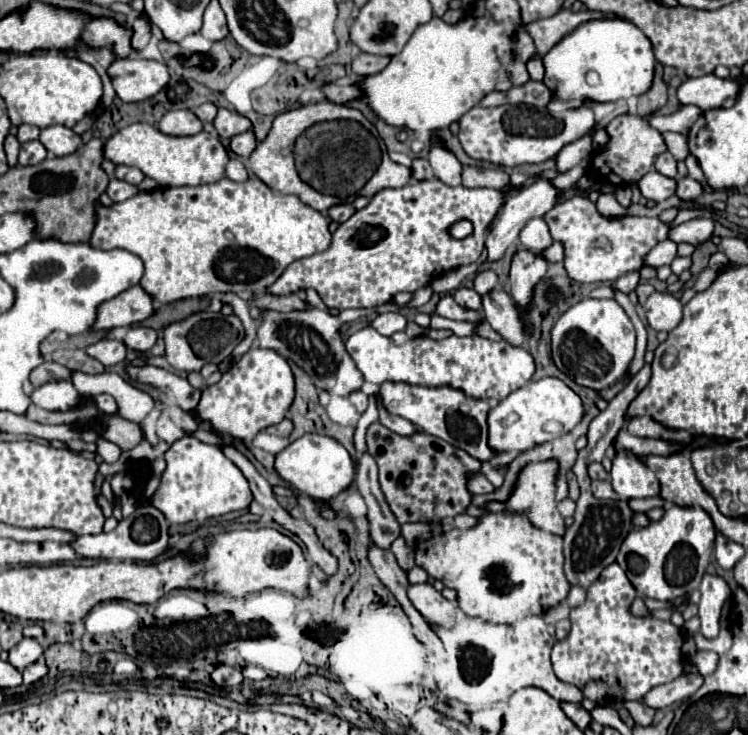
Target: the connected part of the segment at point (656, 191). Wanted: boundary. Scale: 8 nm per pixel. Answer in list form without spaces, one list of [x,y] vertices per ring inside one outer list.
[[[657,170],[647,172],[637,184],[641,188],[641,194],[647,200],[655,200],[655,202],[671,198],[675,194],[675,190],[677,190],[677,180],[675,178],[667,178],[663,174],[659,174]]]

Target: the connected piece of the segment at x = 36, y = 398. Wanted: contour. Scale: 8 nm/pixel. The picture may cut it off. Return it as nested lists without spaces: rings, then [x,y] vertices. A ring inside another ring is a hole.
[[[51,380],[33,390],[31,402],[45,410],[71,410],[79,402],[79,392],[67,380]]]

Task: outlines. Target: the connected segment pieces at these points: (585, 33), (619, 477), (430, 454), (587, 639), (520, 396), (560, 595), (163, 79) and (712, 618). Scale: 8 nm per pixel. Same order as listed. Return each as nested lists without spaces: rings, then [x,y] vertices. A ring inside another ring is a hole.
[[[591,20],[567,34],[543,56],[545,84],[553,90],[553,100],[565,106],[581,106],[583,100],[615,102],[643,94],[653,80],[655,58],[649,38],[627,20]],[[595,76],[595,84],[591,82]]]
[[[617,454],[613,458],[611,484],[623,500],[659,496],[661,492],[657,476],[645,464],[641,464],[637,458],[629,454]]]
[[[375,422],[367,430],[367,450],[379,464],[379,484],[387,498],[387,504],[391,506],[391,512],[395,514],[399,524],[405,522],[439,522],[443,518],[455,518],[457,514],[463,514],[473,500],[473,494],[467,488],[467,482],[473,474],[481,474],[481,462],[471,458],[465,450],[459,450],[441,438],[435,438],[425,432],[415,432],[411,436],[401,436],[385,428],[383,424]]]
[[[617,562],[607,566],[601,572],[601,576],[587,590],[585,604],[571,610],[569,636],[565,640],[555,642],[555,646],[553,646],[551,662],[553,662],[553,670],[555,670],[559,680],[569,682],[577,688],[583,688],[587,682],[601,680],[603,684],[607,684],[607,688],[615,700],[619,700],[619,702],[629,702],[629,700],[643,702],[645,694],[651,688],[655,688],[659,684],[667,684],[685,672],[683,652],[681,652],[681,646],[685,642],[685,632],[667,620],[657,620],[653,616],[643,616],[643,618],[633,616],[631,602],[635,600],[635,596],[637,596],[635,588],[631,586],[627,574],[623,574],[623,570]]]
[[[541,378],[511,392],[489,412],[489,446],[497,452],[523,452],[573,430],[585,416],[585,406],[563,380]]]
[[[487,514],[469,530],[453,528],[415,548],[415,564],[447,588],[457,590],[465,614],[511,624],[529,614],[545,614],[563,602],[571,584],[563,574],[563,538],[539,530],[525,516]]]
[[[117,58],[107,74],[123,102],[141,102],[155,96],[169,83],[165,64],[143,58]]]
[[[705,574],[701,580],[701,602],[699,602],[699,620],[701,634],[705,638],[715,638],[719,632],[721,608],[727,602],[731,590],[729,584],[717,574]]]

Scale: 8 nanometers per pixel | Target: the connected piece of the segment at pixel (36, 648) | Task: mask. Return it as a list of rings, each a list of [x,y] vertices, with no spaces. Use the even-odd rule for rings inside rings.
[[[23,638],[17,646],[13,646],[9,650],[9,662],[17,668],[17,670],[23,670],[27,668],[29,664],[37,662],[37,658],[43,654],[43,648],[31,640],[31,638]]]

